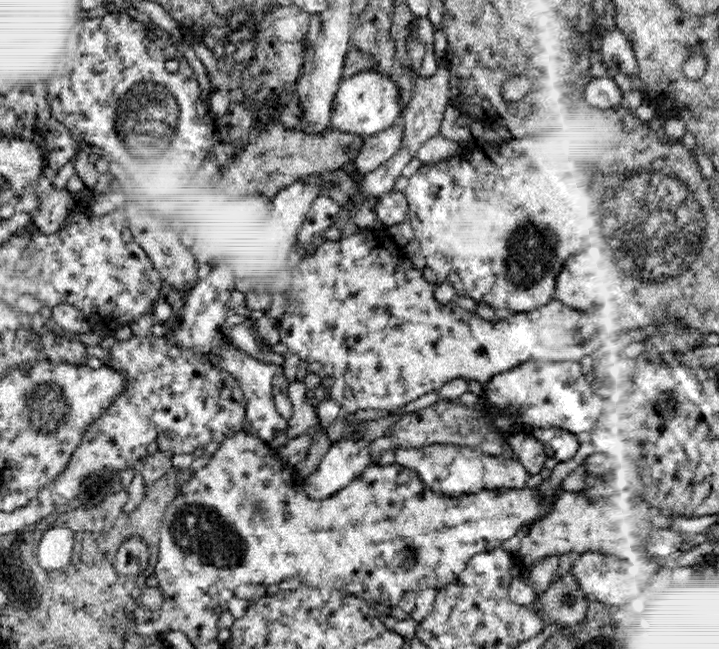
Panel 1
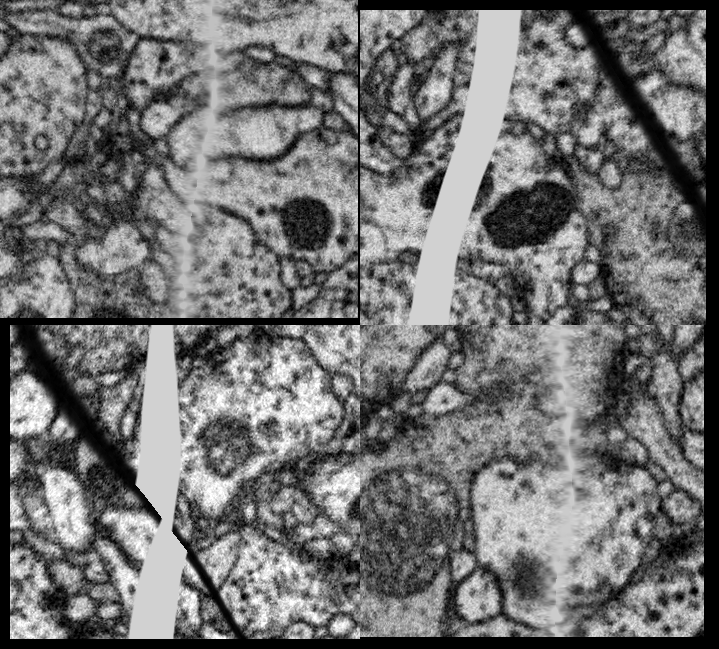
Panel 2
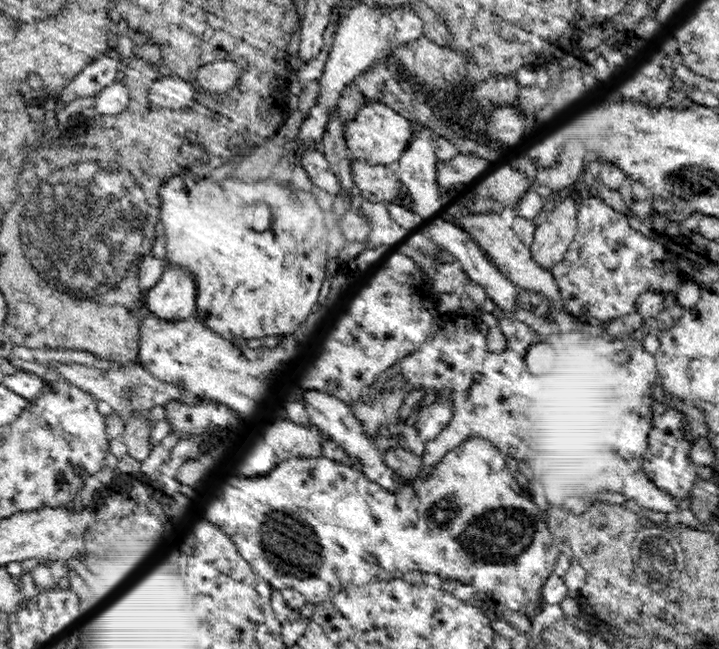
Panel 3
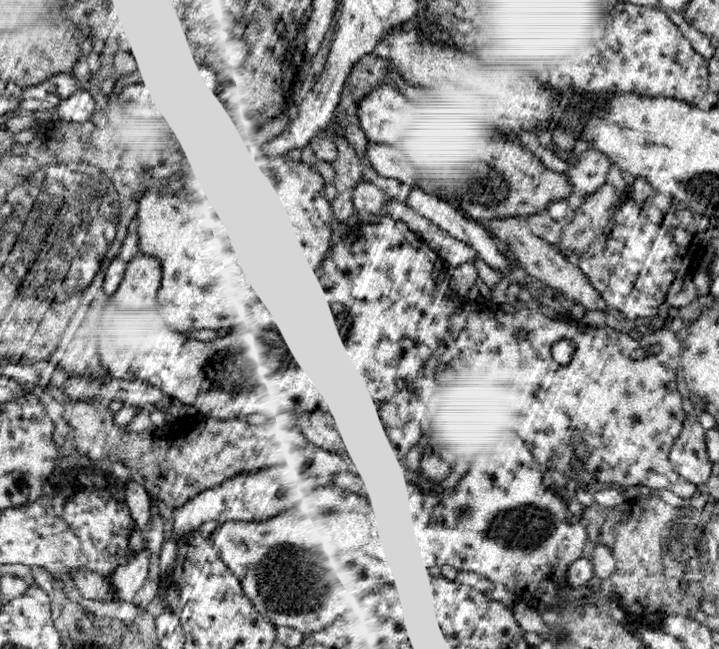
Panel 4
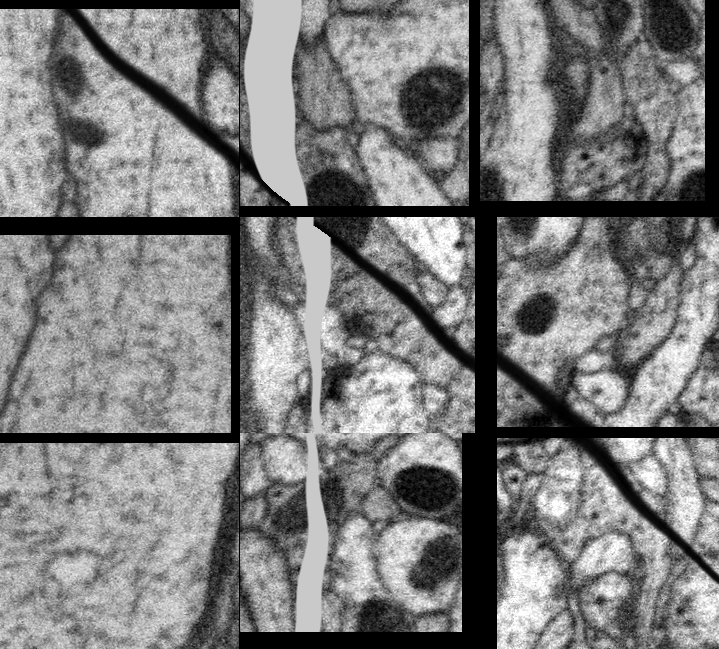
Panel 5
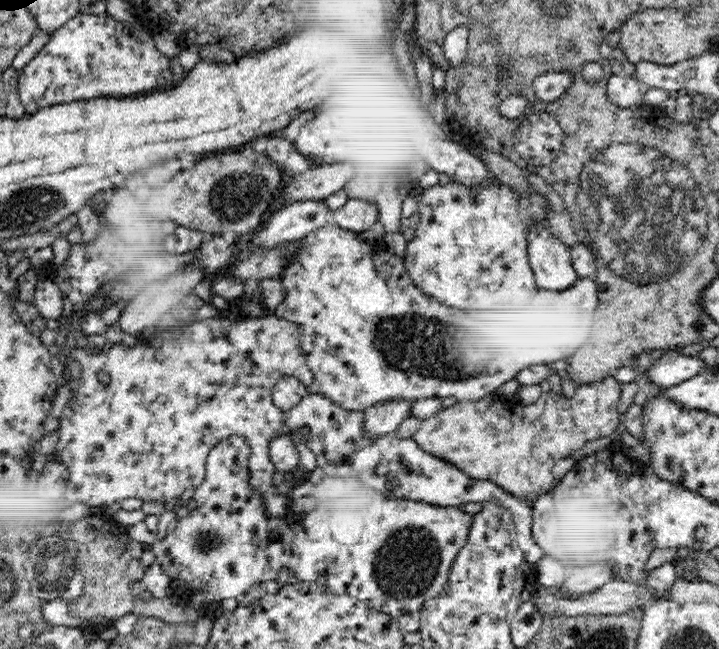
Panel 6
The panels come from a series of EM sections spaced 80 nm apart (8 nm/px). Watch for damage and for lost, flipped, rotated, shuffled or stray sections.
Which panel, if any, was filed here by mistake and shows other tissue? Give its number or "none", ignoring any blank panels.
5

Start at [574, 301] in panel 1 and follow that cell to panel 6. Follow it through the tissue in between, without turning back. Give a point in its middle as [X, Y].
[549, 258]

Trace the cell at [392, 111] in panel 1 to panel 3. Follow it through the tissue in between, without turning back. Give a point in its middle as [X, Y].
[379, 136]

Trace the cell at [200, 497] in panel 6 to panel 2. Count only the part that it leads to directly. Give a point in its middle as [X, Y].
[496, 198]

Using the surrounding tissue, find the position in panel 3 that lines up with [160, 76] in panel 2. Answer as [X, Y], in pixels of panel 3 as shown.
[192, 431]

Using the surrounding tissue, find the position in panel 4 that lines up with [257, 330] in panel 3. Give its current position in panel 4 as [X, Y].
[207, 322]

